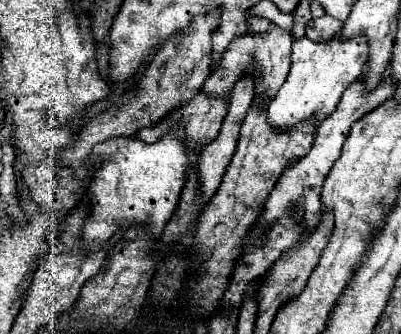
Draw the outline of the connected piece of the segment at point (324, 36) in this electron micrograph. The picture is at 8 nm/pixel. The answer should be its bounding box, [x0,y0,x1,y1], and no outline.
[307,16,341,42]

